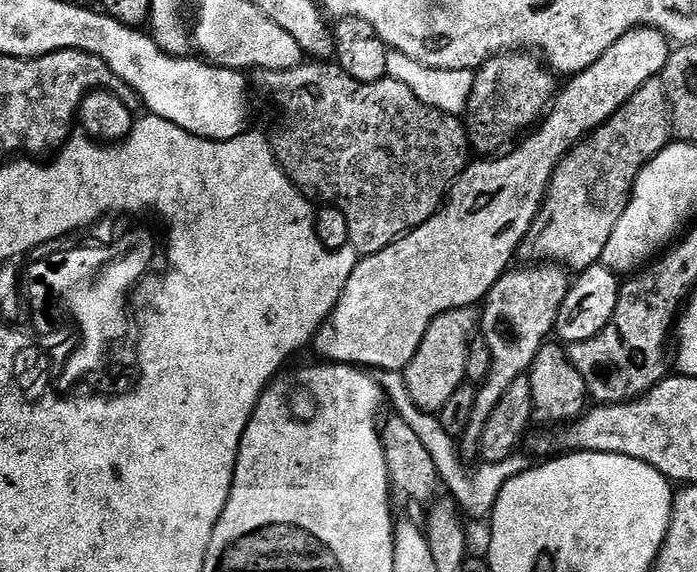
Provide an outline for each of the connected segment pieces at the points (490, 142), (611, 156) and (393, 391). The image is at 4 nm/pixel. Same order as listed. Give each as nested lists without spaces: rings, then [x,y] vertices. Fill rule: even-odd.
[[[523,51],[495,56],[482,65],[476,72],[474,90],[466,113],[471,151],[480,152],[476,154],[499,153],[503,144],[511,145],[521,133],[531,129],[555,101],[558,91],[555,79],[557,77],[539,59]]]
[[[663,79],[648,80],[606,123],[571,148],[556,167],[556,173],[548,183],[548,193],[544,195],[544,204],[520,246],[519,255],[525,256],[528,262],[558,264],[576,274],[601,263],[602,250],[606,250],[606,242],[610,242],[610,234],[614,234],[614,226],[618,226],[618,218],[622,218],[626,210],[638,174],[661,150],[668,147],[673,136]]]
[[[403,372],[379,373],[378,383],[383,388],[384,395],[390,401],[390,404],[392,400],[391,411],[395,415],[401,416],[413,428],[414,434],[418,434],[418,439],[424,443],[426,451],[430,453],[430,458],[434,458],[434,466],[438,466],[441,485],[449,488],[449,495],[462,509],[463,515],[465,517],[473,516],[476,520],[482,519],[483,516],[484,519],[491,517],[492,508],[498,502],[498,494],[502,494],[502,486],[506,486],[506,482],[510,482],[510,478],[528,471],[530,467],[529,457],[517,454],[506,458],[506,462],[484,464],[481,467],[481,472],[472,473],[464,465],[466,460],[458,447],[457,441],[450,434],[446,434],[446,430],[442,430],[439,415],[422,410],[416,405],[414,398],[410,398],[410,390],[406,390]]]

